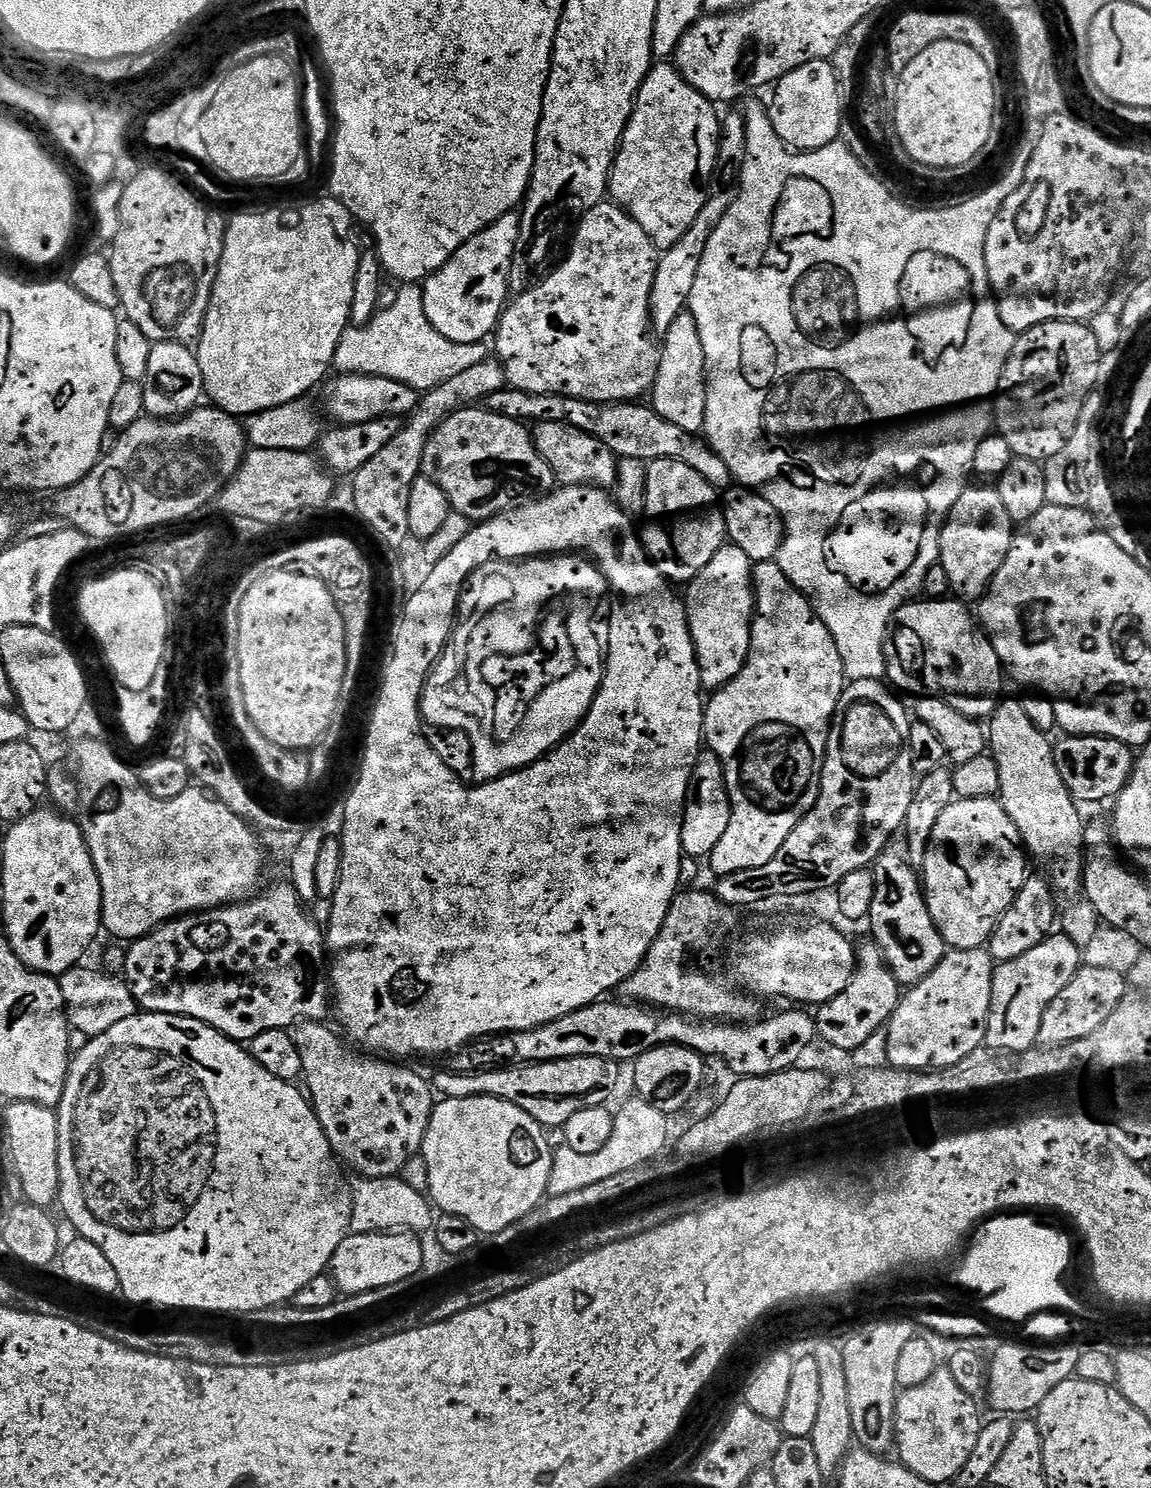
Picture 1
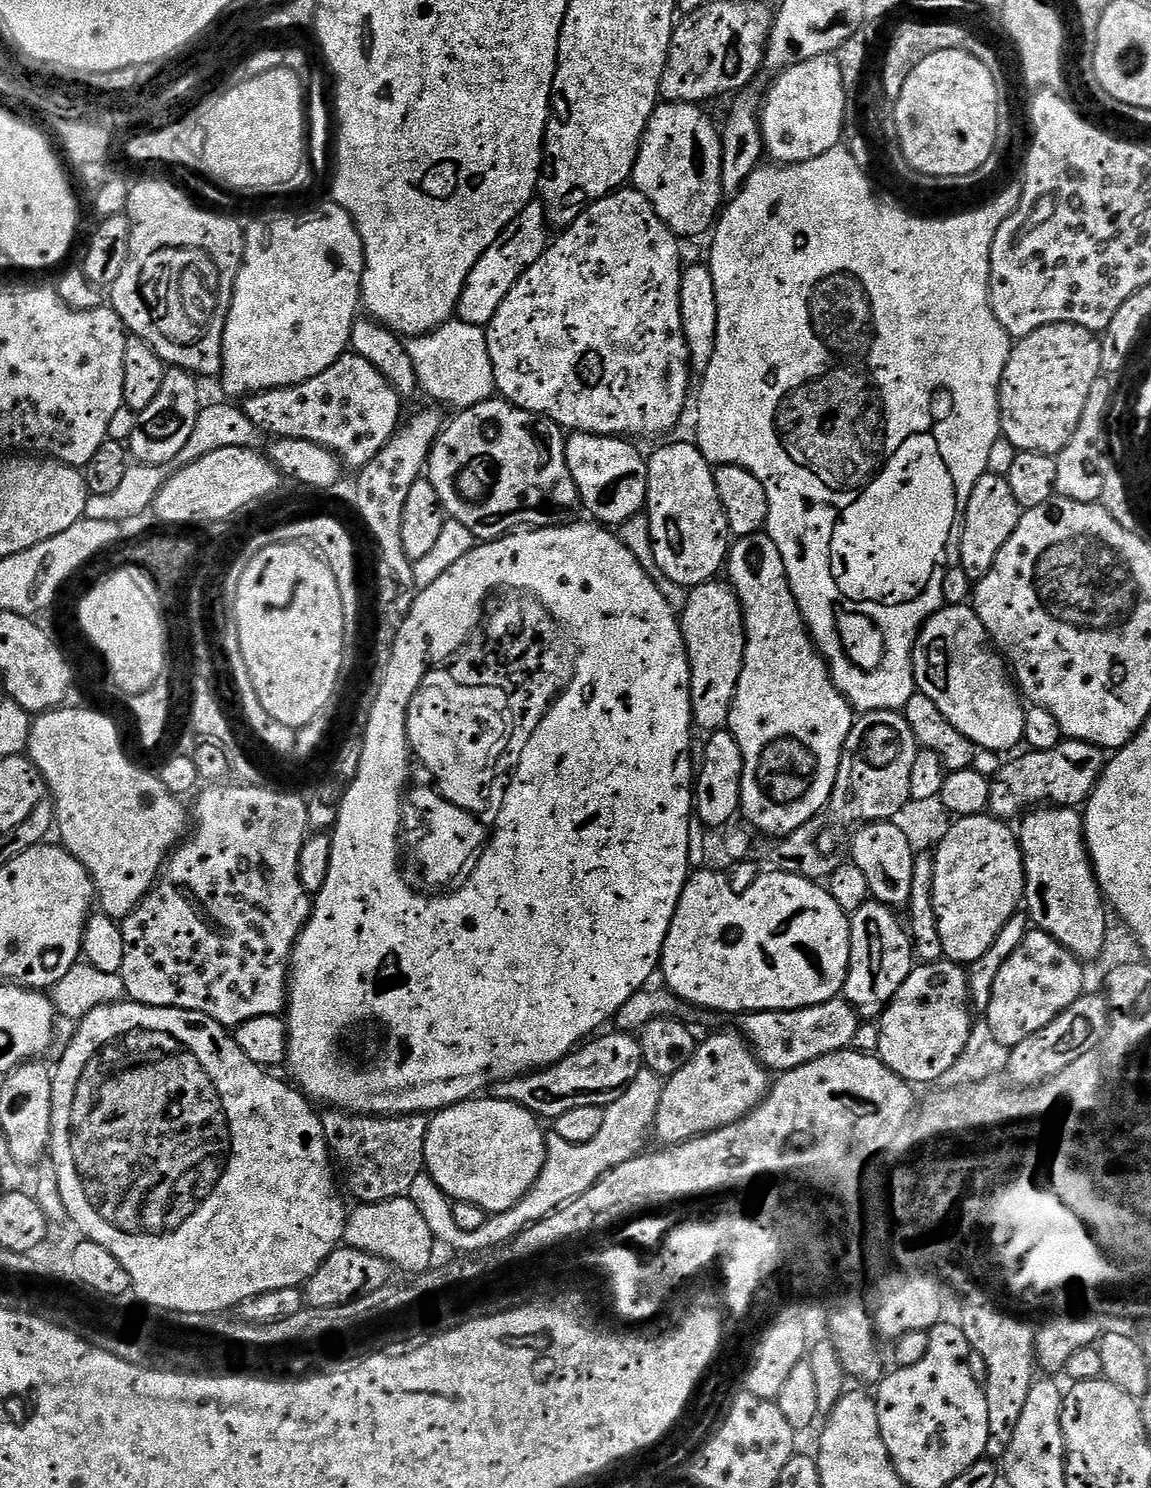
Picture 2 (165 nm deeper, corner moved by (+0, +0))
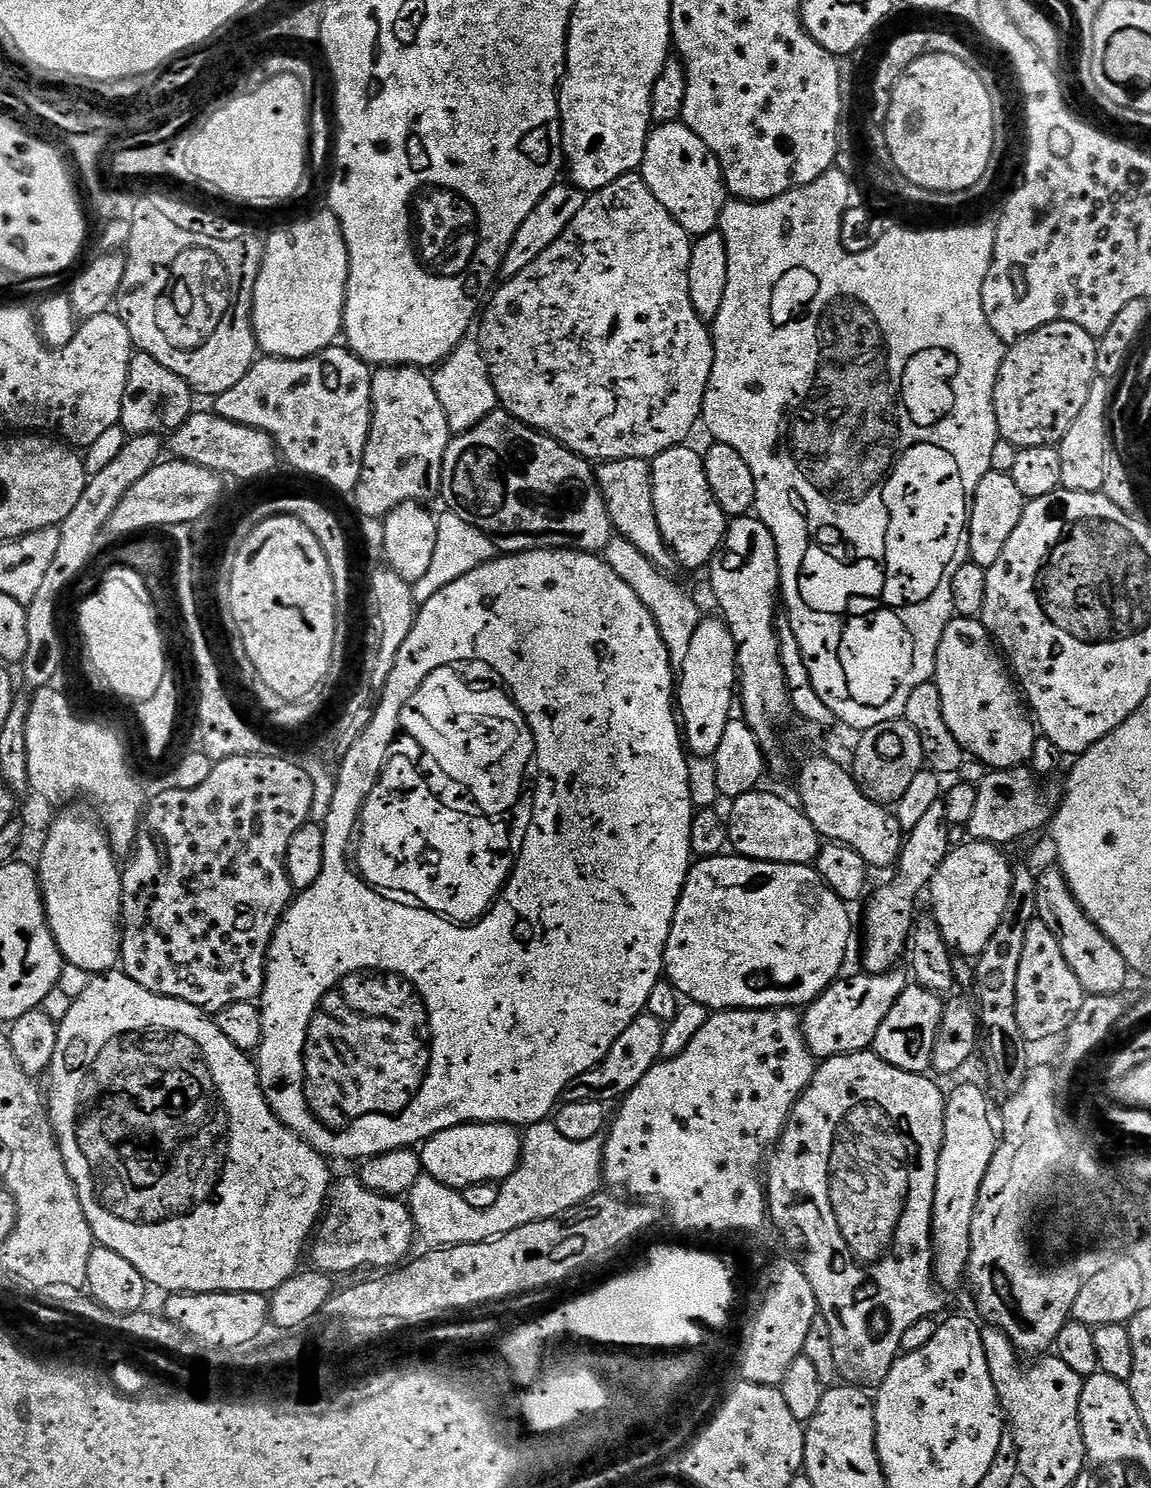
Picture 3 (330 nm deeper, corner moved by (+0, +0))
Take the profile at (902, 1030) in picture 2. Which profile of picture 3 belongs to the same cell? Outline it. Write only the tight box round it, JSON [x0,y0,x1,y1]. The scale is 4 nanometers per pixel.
[872,986,945,1073]

